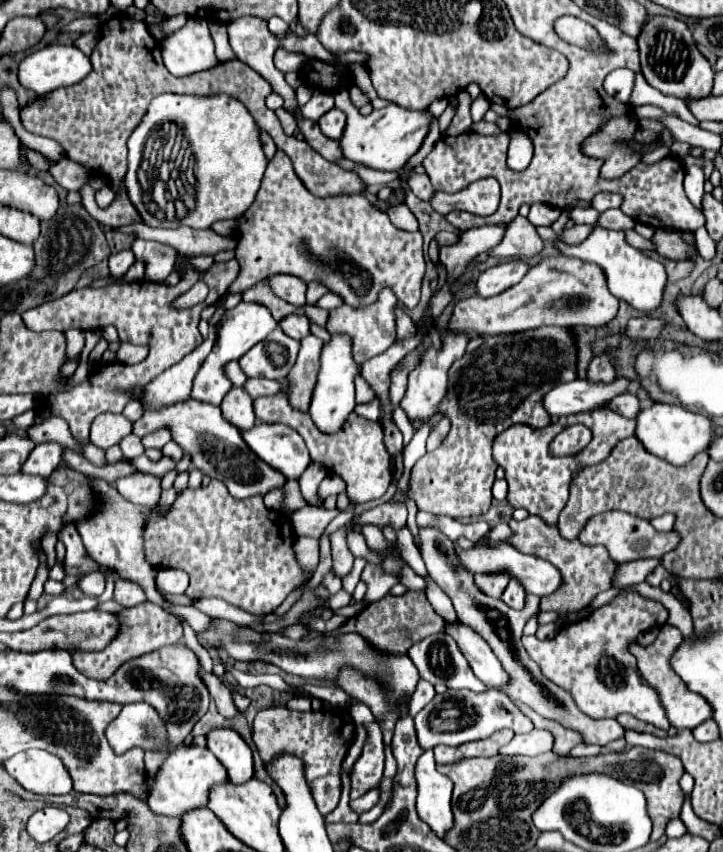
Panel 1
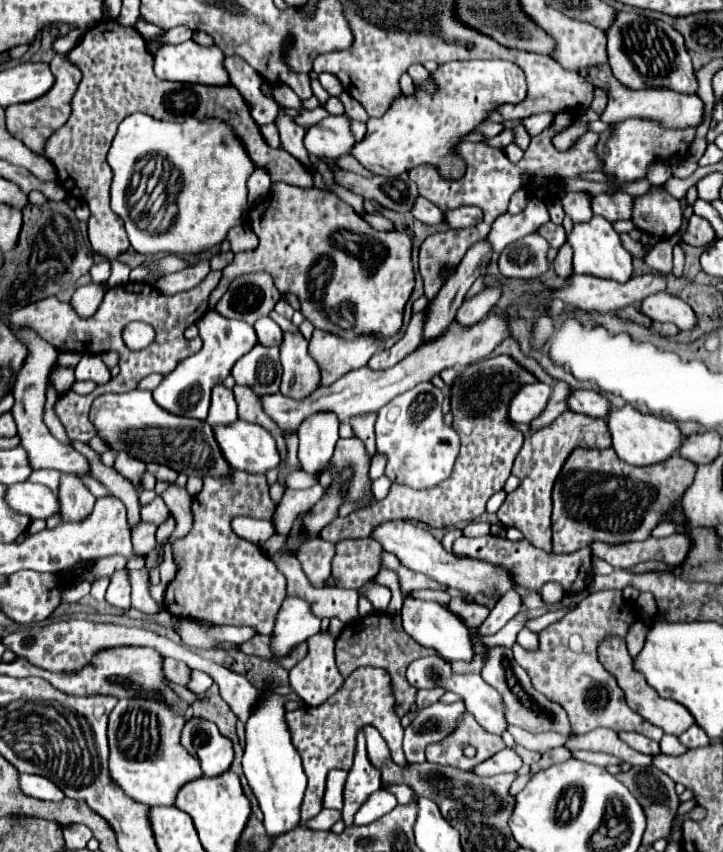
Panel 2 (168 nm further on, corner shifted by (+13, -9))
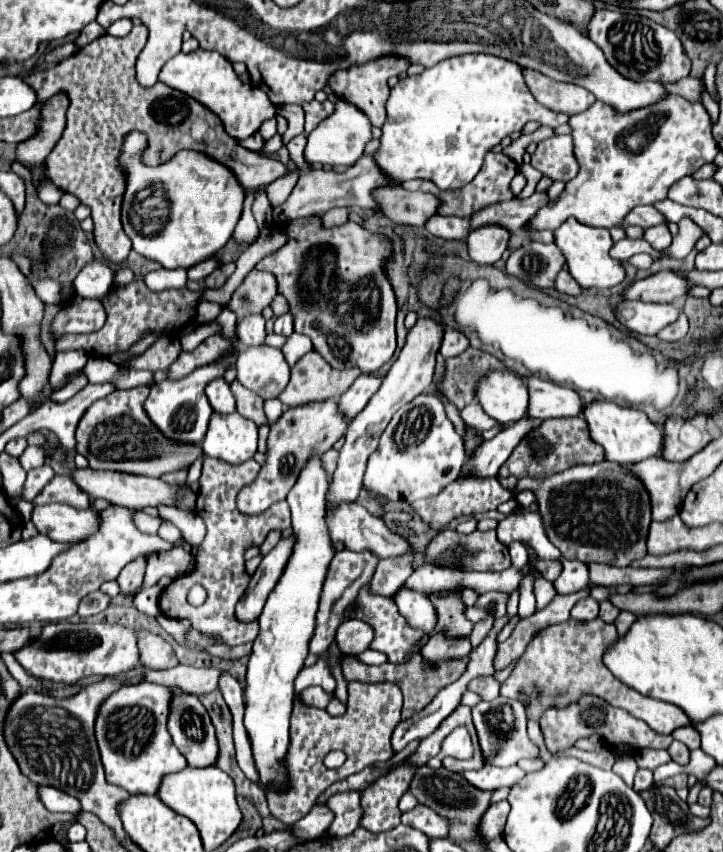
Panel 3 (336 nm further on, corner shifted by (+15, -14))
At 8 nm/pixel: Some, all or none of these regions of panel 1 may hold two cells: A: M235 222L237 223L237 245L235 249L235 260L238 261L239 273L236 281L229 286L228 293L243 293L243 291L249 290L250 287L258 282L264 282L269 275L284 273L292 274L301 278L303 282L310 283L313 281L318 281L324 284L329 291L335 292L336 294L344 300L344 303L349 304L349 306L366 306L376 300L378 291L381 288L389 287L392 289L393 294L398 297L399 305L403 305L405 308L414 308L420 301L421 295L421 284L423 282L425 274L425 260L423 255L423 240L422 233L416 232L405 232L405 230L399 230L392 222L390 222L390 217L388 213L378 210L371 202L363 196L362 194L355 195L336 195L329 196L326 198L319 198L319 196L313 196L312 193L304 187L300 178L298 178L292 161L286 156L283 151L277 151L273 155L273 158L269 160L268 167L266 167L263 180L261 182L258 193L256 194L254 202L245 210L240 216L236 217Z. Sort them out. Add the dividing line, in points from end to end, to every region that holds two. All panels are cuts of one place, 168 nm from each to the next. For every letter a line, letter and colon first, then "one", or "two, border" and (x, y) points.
A: one

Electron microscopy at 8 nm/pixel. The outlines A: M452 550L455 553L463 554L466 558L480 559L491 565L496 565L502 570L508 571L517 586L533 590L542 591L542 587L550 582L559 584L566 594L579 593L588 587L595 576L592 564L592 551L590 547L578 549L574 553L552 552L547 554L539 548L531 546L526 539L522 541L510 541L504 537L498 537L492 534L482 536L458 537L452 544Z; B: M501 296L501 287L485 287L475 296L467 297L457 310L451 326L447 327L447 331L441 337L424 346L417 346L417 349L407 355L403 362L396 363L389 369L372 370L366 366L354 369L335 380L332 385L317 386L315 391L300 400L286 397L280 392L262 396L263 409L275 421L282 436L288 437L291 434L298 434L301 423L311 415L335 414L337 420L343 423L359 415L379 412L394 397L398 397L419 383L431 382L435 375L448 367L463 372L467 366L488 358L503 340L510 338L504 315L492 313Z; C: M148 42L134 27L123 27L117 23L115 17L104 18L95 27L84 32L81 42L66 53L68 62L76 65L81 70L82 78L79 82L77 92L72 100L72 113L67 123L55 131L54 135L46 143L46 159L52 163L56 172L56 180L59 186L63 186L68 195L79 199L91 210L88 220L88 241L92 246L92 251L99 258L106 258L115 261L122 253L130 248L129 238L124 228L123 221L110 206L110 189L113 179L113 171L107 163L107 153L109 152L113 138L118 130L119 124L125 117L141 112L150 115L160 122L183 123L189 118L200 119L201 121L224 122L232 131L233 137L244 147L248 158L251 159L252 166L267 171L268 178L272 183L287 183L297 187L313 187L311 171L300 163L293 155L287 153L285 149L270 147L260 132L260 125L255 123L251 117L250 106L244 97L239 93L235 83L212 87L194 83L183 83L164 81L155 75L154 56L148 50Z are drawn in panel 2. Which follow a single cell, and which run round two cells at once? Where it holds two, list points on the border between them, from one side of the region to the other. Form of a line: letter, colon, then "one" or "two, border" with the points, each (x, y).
A: one
B: two, border (491, 313), (468, 327), (460, 326), (454, 319)
C: one

